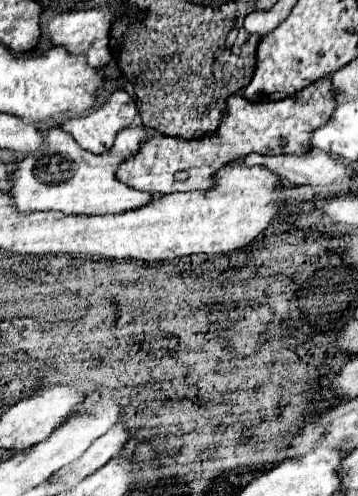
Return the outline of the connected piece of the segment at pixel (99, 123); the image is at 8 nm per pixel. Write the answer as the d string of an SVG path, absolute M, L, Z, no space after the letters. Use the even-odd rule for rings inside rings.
M120 89L112 93L106 105L86 111L86 117L68 119L62 129L70 133L82 149L100 155L114 145L114 139L122 129L136 123L136 117L138 109L134 97Z

